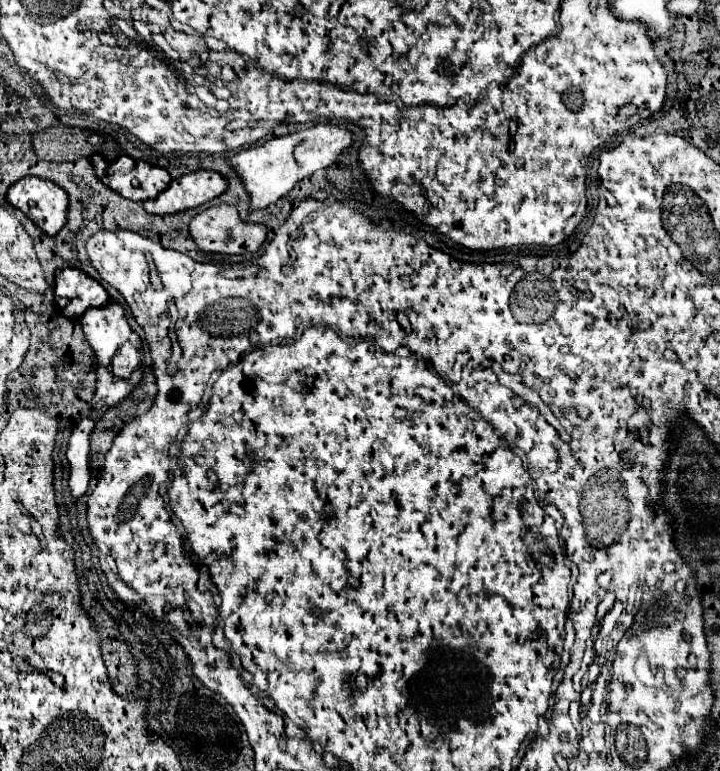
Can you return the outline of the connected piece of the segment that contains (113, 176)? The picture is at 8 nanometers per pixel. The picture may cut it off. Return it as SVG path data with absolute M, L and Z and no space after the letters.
M95 153L91 155L91 165L103 185L133 201L155 199L171 183L165 169L153 167L145 161L135 161L127 155L119 155L115 161L105 161L103 155Z

